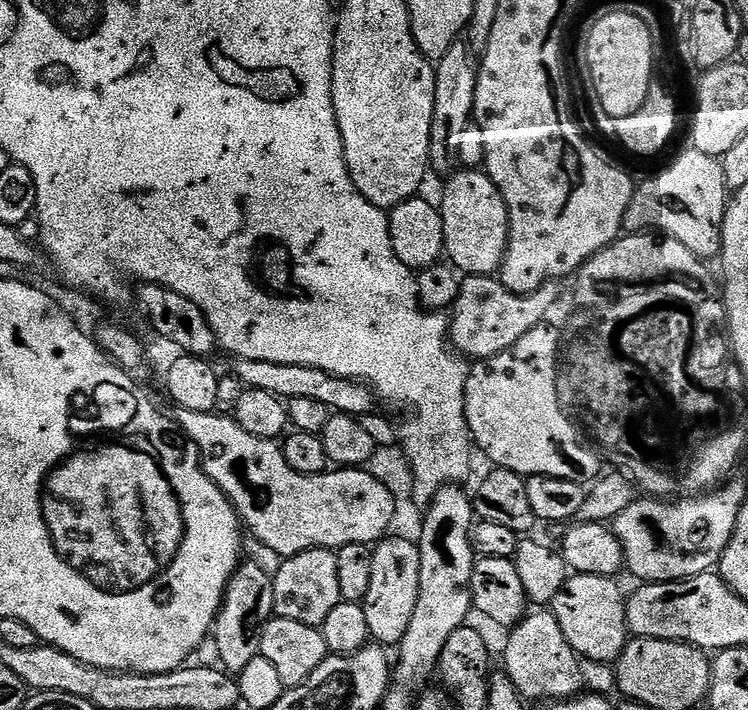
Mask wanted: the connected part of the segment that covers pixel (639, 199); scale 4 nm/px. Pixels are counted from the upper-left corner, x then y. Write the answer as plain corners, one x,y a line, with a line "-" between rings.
687,150
665,172
637,187
624,215
623,231
628,234
655,230
674,238
705,262
720,255
724,213
730,203
730,193
722,178
722,166
715,156

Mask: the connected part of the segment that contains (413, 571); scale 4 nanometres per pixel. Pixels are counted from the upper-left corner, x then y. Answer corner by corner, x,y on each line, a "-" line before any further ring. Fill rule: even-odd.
389,535
387,538
379,541
379,543
377,543
375,547
372,548
372,565
370,566
370,590
366,590
366,598
363,602
369,637
371,637
371,639
380,646
389,646
388,644
392,644
392,646
399,646
399,644
402,642
402,638
406,634
406,629
408,629
410,626
410,618
414,618
414,606
418,606
418,590
422,586
422,577
420,575
419,547
417,547
417,545
413,543
413,541
411,544
410,541
403,540
403,538
400,536
391,536
392,535

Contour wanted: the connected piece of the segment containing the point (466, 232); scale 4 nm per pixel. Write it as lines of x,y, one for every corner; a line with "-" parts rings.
457,170
447,177
444,197
438,200
444,250
453,268
464,276
496,276
504,267
504,255
508,249
508,207
494,182
484,170

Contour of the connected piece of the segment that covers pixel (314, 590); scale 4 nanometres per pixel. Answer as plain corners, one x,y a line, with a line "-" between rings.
311,548
289,556
272,576
274,612
276,616
290,618
290,622
302,622
302,626
319,628
326,622
326,614
341,604
338,590
338,562
331,548

